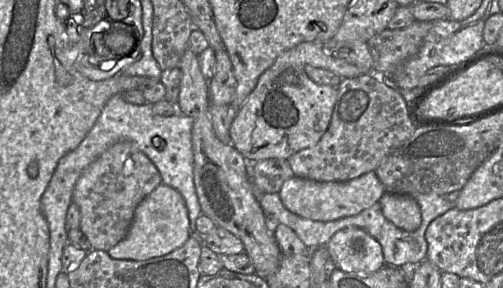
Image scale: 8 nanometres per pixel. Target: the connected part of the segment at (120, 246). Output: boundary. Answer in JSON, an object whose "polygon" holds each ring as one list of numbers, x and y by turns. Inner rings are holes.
{"polygon":[[161,183,139,203,126,236,107,253,113,259,148,260,178,249,190,236,191,224,182,195]]}

